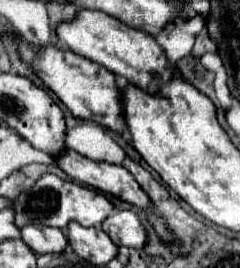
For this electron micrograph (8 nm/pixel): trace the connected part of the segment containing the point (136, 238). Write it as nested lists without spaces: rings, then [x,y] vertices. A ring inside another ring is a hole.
[[[123,210],[123,212],[111,214],[109,218],[103,220],[101,230],[105,234],[109,234],[109,238],[117,246],[127,246],[127,248],[141,250],[145,240],[147,240],[139,216],[135,212],[131,212],[131,210]]]

